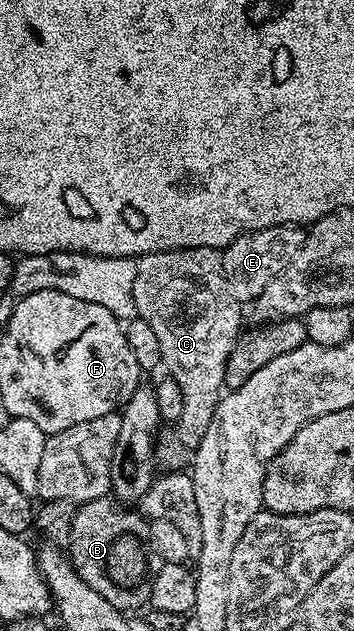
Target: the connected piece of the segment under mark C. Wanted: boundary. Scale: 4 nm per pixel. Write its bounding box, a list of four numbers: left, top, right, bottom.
[134,247,242,447]

